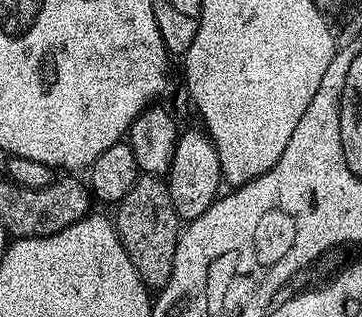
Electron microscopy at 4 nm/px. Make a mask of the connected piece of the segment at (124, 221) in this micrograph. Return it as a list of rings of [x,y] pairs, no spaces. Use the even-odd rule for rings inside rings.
[[[139,176],[132,192],[128,192],[128,196],[117,203],[116,210],[118,235],[140,280],[150,288],[166,286],[172,276],[172,264],[180,233],[180,219],[176,208],[172,208],[169,185],[158,176]]]

